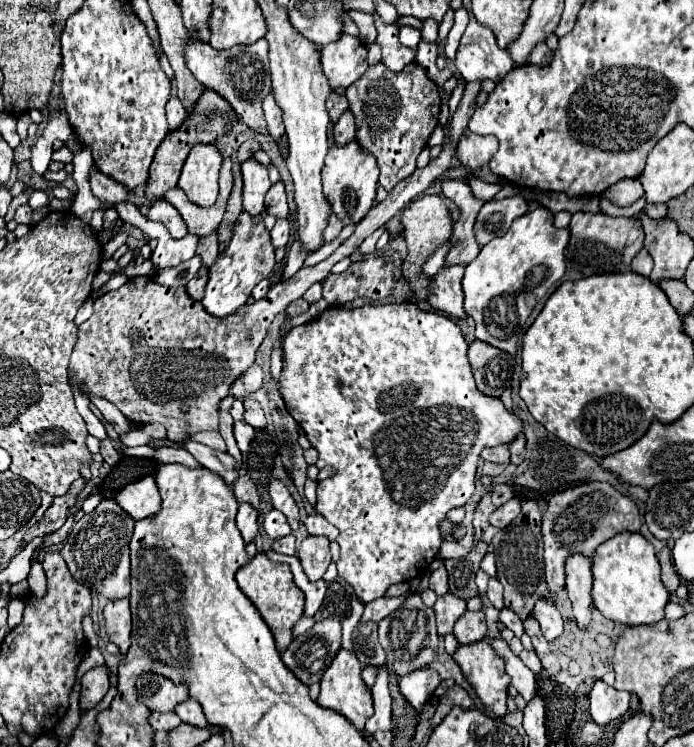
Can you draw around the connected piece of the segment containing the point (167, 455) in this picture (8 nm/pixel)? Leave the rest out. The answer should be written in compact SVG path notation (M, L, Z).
M161 446L161 448L157 448L155 460L163 462L163 464L183 464L191 470L199 468L199 462L185 448L179 448L179 446Z

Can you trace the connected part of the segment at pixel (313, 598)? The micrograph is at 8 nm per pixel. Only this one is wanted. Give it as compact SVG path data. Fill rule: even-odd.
M267 550L265 554L273 562L287 562L291 566L291 572L295 576L295 584L305 592L305 616L313 616L319 610L319 606L321 606L321 602L325 598L325 582L323 580L309 582L307 576L301 570L301 564L299 564L297 556L283 556L283 554L277 554L273 550Z

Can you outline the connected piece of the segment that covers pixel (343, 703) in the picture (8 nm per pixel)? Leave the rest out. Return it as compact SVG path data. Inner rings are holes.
M341 648L339 654L333 658L331 666L325 670L325 674L321 678L321 692L319 692L317 704L323 706L323 708L331 708L331 710L339 712L357 730L363 730L365 728L367 718L373 714L373 702L371 702L369 688L361 680L361 666L359 666L359 660L355 658L353 652L347 652L347 650Z

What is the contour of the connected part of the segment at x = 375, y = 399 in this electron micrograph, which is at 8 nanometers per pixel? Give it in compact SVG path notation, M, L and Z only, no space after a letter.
M401 302L401 304L377 304L377 306L361 306L355 310L335 308L329 306L323 314L313 318L309 324L293 328L285 338L285 364L281 372L281 394L287 404L289 414L297 420L305 436L309 438L311 446L319 450L317 468L335 468L337 472L317 484L317 506L315 510L325 516L337 530L337 542L341 546L341 558L337 562L339 576L343 576L357 592L359 600L363 604L377 600L385 594L385 590L391 584L409 582L413 578L423 576L423 572L429 568L429 564L437 558L441 548L441 532L439 532L439 520L455 506L463 506L469 496L475 492L475 470L477 460L483 448L487 446L499 446L499 444L511 444L519 434L523 434L523 420L507 410L499 398L485 396L477 390L471 366L467 360L467 342L461 336L459 326L439 312L425 312L413 302Z

